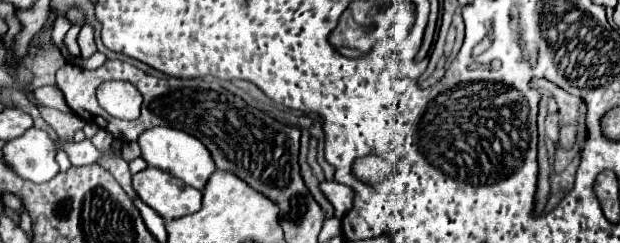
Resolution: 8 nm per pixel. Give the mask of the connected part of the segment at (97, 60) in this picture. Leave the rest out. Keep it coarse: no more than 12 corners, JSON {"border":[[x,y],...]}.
{"border":[[97,51],[89,61],[83,61],[81,57],[71,57],[79,67],[85,69],[99,69],[107,61],[103,53]]}

